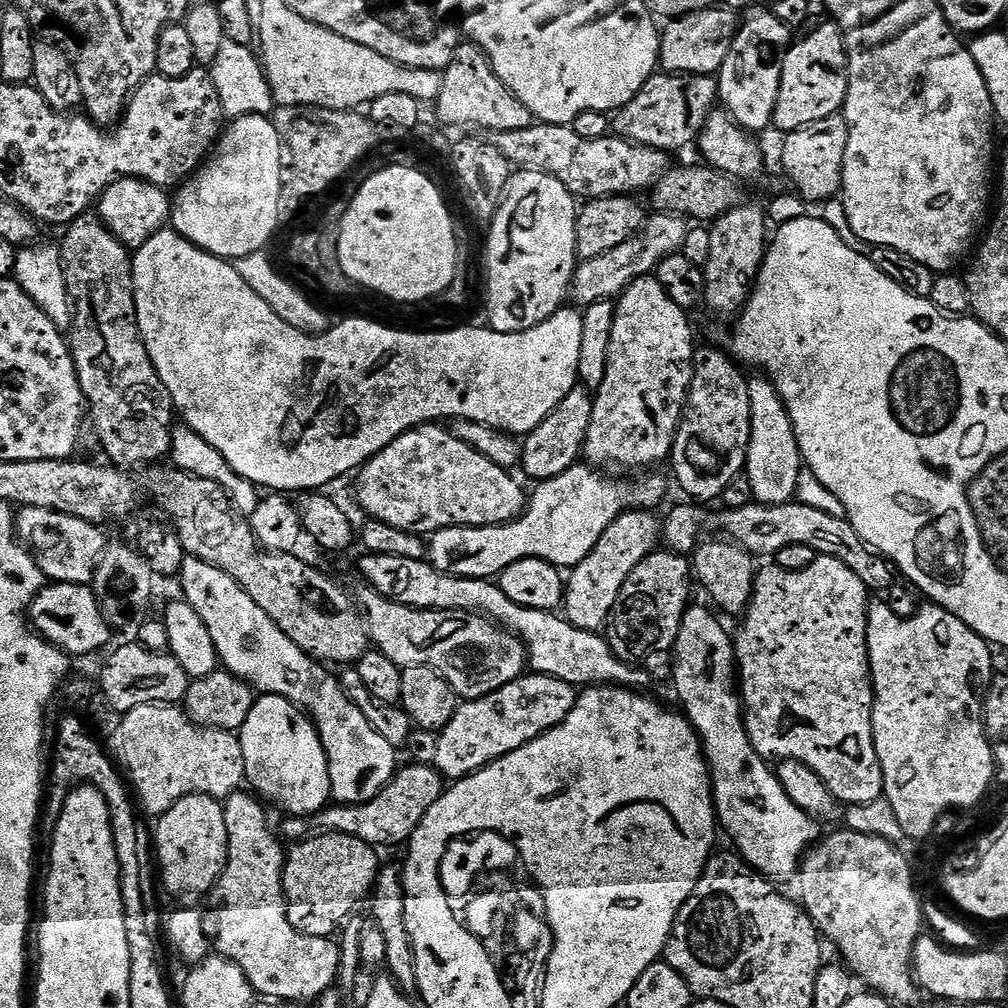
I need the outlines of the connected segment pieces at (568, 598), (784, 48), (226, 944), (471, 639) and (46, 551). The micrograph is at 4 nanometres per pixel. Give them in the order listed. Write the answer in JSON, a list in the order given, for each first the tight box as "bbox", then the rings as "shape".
[{"bbox":[562,510,662,632],"shape":[[[629,510],[623,512],[598,538],[594,550],[582,558],[575,568],[566,576],[562,615],[575,628],[587,632],[600,632],[612,616],[614,602],[618,602],[618,594],[622,594],[622,586],[626,578],[645,560],[649,554],[657,551],[662,540],[662,520],[652,510]]]},{"bbox":[718,6,793,134],"shape":[[[752,6],[739,17],[730,54],[726,54],[726,62],[722,62],[718,73],[718,100],[747,132],[761,134],[773,127],[778,86],[782,86],[782,66],[793,43],[793,29],[775,16],[771,7]]]},{"bbox":[214,790,340,1005],"shape":[[[244,790],[228,797],[223,805],[228,861],[218,881],[221,904],[216,932],[214,928],[215,951],[236,963],[261,997],[311,1005],[327,993],[324,991],[331,984],[337,983],[340,945],[335,939],[307,936],[290,926],[288,904],[284,900],[286,848],[268,825],[265,805]]]},{"bbox":[358,586,528,701],"shape":[[[364,586],[361,589],[360,596],[358,592],[358,604],[364,613],[371,643],[378,651],[386,654],[386,658],[390,658],[390,662],[394,662],[402,670],[410,666],[426,666],[442,674],[442,678],[450,682],[461,701],[482,698],[525,675],[528,654],[519,638],[479,612],[435,612],[407,608],[379,596],[373,588]]]},{"bbox":[16,508,106,585],"shape":[[[20,508],[16,516],[17,537],[32,553],[45,577],[58,584],[91,585],[92,573],[96,571],[96,565],[106,547],[104,530],[89,520],[74,518],[70,514],[58,514],[54,510]]]}]

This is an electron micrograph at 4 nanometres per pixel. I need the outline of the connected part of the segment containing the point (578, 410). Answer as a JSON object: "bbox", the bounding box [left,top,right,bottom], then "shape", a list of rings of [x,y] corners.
{"bbox":[519,386,592,482],"shape":[[[577,386],[558,402],[553,410],[535,430],[523,437],[519,467],[524,468],[532,482],[558,478],[563,472],[575,468],[584,450],[584,440],[590,430],[590,414],[592,413],[591,391]]]}

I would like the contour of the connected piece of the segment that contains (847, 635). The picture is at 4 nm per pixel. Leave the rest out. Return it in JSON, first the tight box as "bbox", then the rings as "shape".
{"bbox":[734,556,884,805],"shape":[[[817,556],[816,560],[810,566],[806,566],[806,570],[798,570],[791,572],[790,570],[782,570],[775,566],[769,566],[768,569],[761,571],[756,577],[756,585],[752,591],[752,601],[748,604],[748,610],[742,617],[744,625],[737,631],[734,636],[736,645],[736,667],[738,669],[738,691],[742,697],[744,706],[744,725],[748,731],[750,742],[754,746],[754,750],[759,756],[767,758],[769,761],[776,762],[781,760],[797,760],[806,766],[810,766],[810,770],[814,770],[814,774],[818,774],[818,778],[822,778],[822,782],[826,782],[826,786],[830,790],[830,794],[835,800],[839,800],[841,805],[848,804],[872,804],[878,801],[884,795],[884,779],[882,778],[882,766],[878,762],[878,754],[874,750],[874,734],[872,733],[872,682],[868,671],[868,606],[870,603],[870,593],[868,588],[862,582],[862,578],[858,578],[858,574],[854,574],[854,570],[846,570],[846,566],[842,566],[842,562],[838,562],[838,558],[830,558],[829,556]]]}

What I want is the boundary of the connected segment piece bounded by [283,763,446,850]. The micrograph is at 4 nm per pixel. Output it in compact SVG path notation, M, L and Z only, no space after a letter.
M431 763L428 764L408 764L399 769L396 775L392 777L383 790L380 791L374 799L365 804L336 804L323 808L321 812L315 816L308 818L288 818L285 819L283 835L289 836L289 841L299 842L313 834L323 834L325 832L337 832L338 834L346 834L347 836L357 836L362 842L375 846L377 849L392 848L395 844L400 846L407 845L411 840L414 830L418 830L418 826L422 822L422 818L426 818L426 814L430 810L430 806L434 806L434 802L438 802L438 798L442 798L446 791L446 781L440 775L439 770Z

